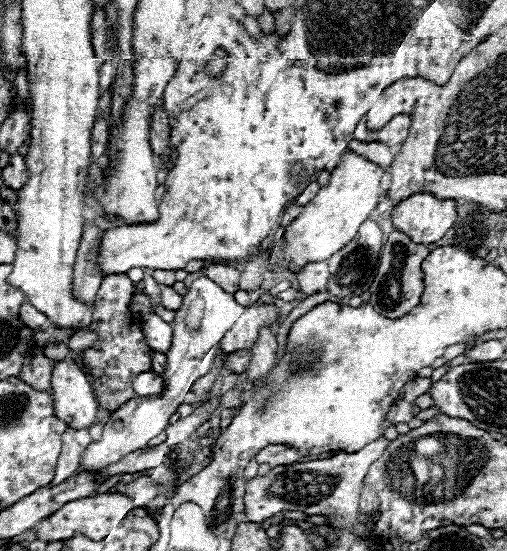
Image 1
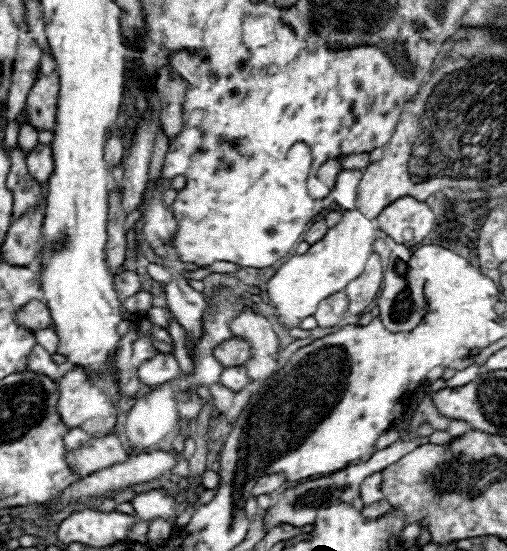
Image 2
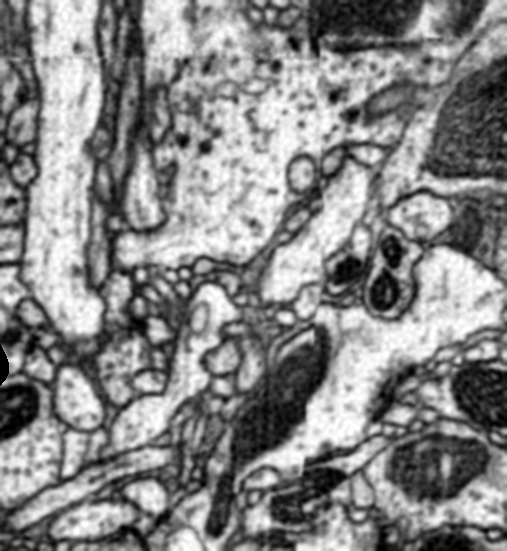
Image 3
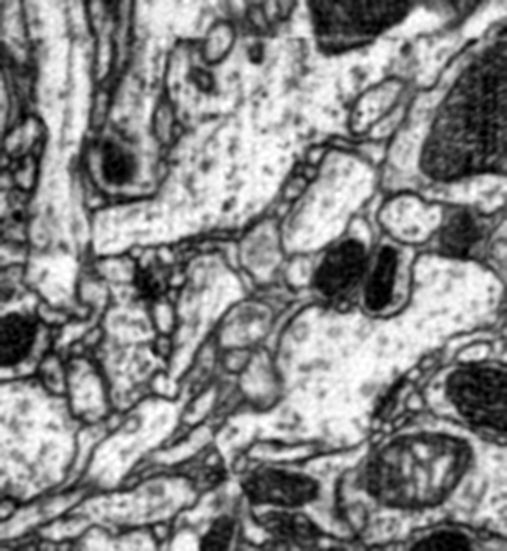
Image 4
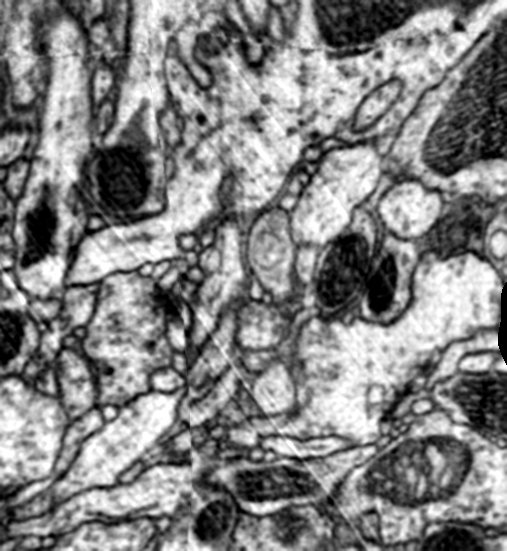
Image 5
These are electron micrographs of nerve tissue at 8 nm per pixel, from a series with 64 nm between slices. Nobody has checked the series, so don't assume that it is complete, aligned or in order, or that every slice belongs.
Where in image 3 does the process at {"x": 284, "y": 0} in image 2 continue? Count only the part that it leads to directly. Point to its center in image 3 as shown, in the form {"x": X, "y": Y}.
{"x": 287, "y": 18}

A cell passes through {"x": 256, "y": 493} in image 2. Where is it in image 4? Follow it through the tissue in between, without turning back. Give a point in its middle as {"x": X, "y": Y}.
{"x": 264, "y": 452}

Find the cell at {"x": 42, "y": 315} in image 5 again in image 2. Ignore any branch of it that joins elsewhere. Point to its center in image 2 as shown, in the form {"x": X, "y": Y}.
{"x": 35, "y": 315}

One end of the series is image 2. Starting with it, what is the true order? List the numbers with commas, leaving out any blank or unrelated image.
2, 3, 1, 4, 5

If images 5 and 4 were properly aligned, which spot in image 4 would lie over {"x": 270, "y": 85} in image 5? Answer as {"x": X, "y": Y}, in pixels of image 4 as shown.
{"x": 270, "y": 80}

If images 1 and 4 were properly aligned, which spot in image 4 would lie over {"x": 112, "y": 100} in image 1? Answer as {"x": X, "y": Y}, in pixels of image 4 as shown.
{"x": 112, "y": 79}

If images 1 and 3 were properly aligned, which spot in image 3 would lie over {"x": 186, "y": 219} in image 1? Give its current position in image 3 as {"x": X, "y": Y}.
{"x": 191, "y": 218}

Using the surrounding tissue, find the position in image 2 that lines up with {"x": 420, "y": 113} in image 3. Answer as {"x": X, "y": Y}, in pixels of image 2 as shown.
{"x": 402, "y": 114}

